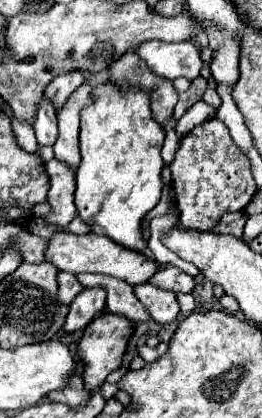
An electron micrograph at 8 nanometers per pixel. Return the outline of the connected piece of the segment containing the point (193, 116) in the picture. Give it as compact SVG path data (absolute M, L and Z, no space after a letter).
M203 100L198 101L177 121L177 127L175 127L177 137L185 137L195 125L199 125L211 117L215 117L215 109L211 109L211 106Z

